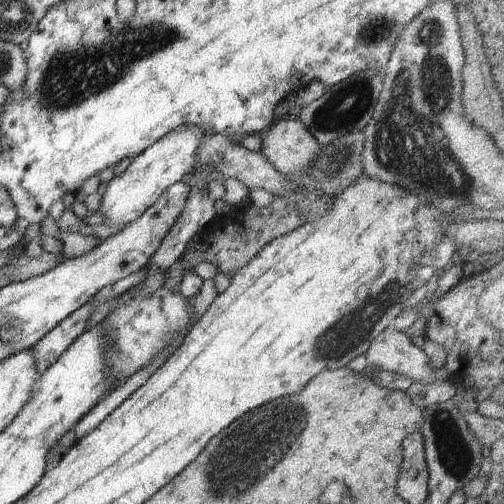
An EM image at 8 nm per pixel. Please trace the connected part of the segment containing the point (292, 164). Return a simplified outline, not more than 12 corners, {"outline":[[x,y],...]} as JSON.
{"outline":[[300,119],[275,120],[260,152],[283,175],[304,172],[321,144]]}

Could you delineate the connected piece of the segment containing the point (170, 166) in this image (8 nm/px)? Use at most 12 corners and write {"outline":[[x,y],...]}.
{"outline":[[200,127],[174,129],[107,184],[102,224],[130,224],[198,167]]}

